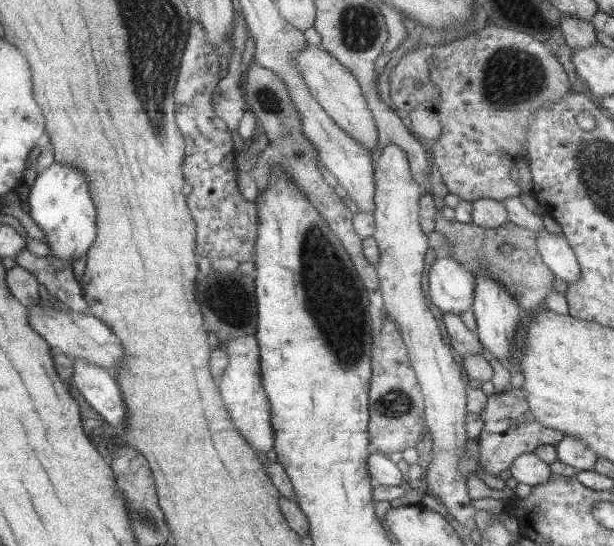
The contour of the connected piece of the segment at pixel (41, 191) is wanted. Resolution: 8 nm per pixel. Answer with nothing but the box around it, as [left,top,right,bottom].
[27,164,95,263]

